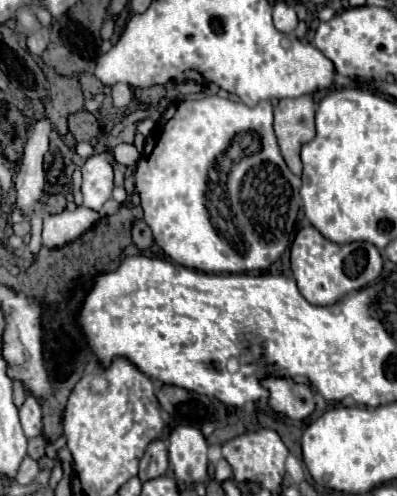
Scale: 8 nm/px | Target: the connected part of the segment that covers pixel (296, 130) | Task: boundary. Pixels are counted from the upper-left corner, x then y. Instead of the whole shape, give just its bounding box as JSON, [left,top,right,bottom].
[275,96,315,174]

